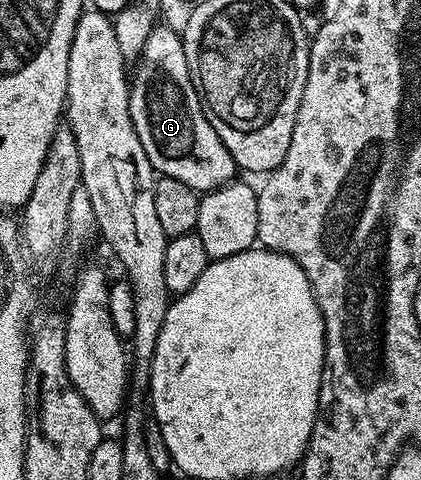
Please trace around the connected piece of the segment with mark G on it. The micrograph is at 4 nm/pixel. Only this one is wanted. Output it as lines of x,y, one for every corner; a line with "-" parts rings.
161,23
147,35
143,51
131,69
129,110
135,135
139,135
147,159
160,176
179,179
179,183
187,183
187,187
196,189
201,195
234,180
237,164
207,119
189,74
178,30
168,29

